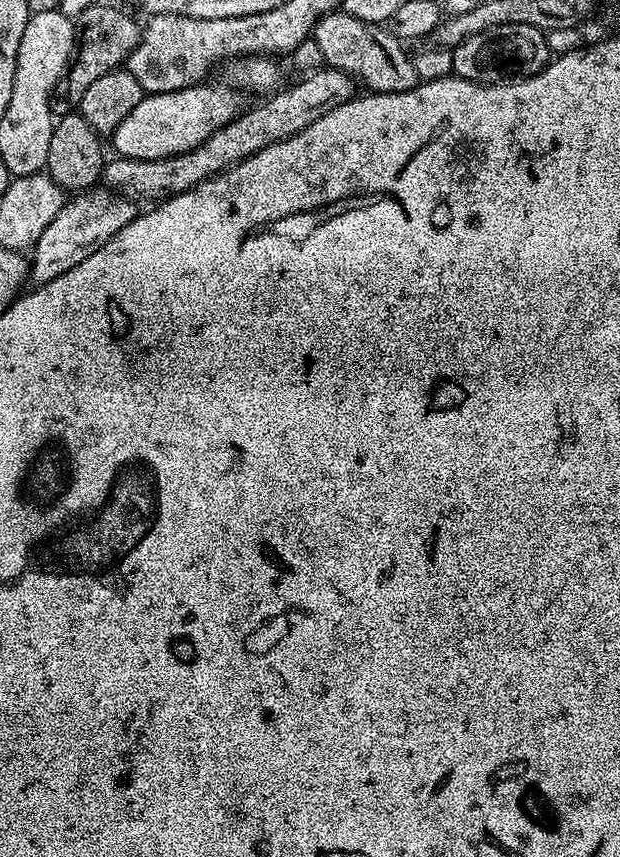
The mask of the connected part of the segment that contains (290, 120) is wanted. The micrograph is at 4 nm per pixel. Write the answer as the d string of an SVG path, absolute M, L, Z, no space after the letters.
M324 66L319 70L309 71L303 78L305 80L300 80L297 84L290 85L289 88L287 86L281 87L267 98L261 99L264 100L261 104L256 104L253 108L245 107L240 115L233 118L226 127L212 134L206 142L202 142L202 146L198 146L194 150L183 152L177 156L167 156L161 160L109 159L104 165L103 183L109 189L115 190L119 195L135 198L137 201L152 200L148 202L159 202L166 200L170 196L189 192L191 188L195 188L203 180L211 180L219 172L224 172L227 168L231 168L232 165L240 164L246 158L258 154L266 146L270 146L274 142L282 142L286 138L290 138L294 133L306 130L306 126L310 126L310 122L318 122L318 118L322 118L330 110L334 110L338 106L345 104L347 100L353 99L353 77L349 76L347 72L341 72L338 68Z

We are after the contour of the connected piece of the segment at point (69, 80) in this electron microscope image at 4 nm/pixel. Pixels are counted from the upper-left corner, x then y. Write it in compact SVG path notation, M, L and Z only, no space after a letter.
M104 2L90 6L90 10L82 10L74 27L78 33L78 47L68 65L66 82L59 85L58 92L69 96L72 102L79 102L82 94L86 94L86 90L93 82L98 82L102 74L117 71L127 61L128 55L138 46L142 28L139 23L136 25L134 17Z

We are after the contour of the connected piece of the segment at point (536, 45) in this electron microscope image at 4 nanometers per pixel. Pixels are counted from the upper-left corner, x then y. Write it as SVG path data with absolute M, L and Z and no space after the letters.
M494 26L490 30L482 30L482 34L466 38L466 42L451 49L451 53L453 73L460 79L475 84L502 84L509 80L525 80L543 70L554 56L547 46L545 33L539 32L534 26Z

